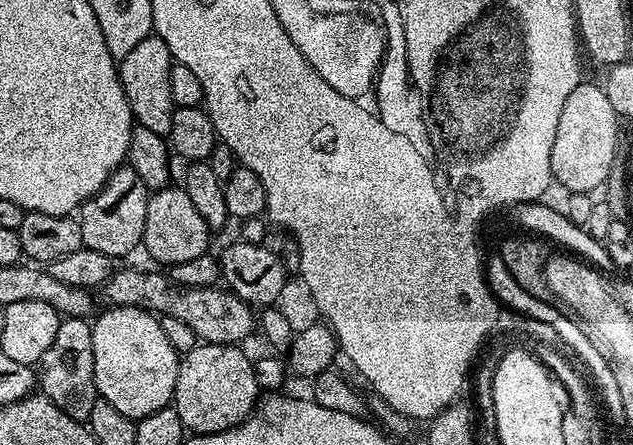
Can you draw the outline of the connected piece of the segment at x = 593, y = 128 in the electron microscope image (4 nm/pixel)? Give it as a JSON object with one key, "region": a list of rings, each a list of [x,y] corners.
{"region":[[[582,81],[567,97],[563,114],[559,117],[559,129],[555,129],[555,145],[551,145],[551,173],[569,193],[593,193],[606,182],[615,157],[613,144],[613,118],[617,116],[611,107],[604,86]]]}

